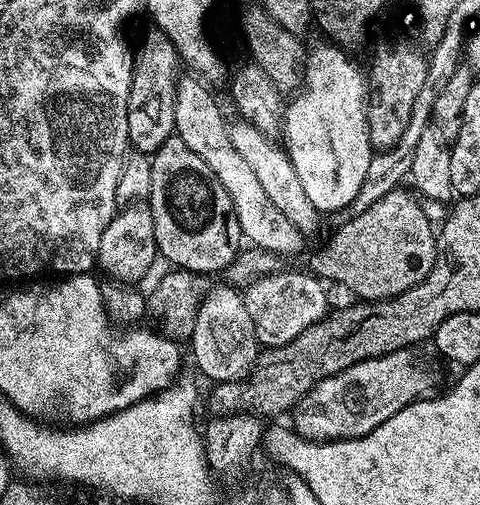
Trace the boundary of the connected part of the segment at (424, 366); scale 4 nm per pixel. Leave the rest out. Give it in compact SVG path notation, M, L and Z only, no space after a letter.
M403 347L382 357L358 361L350 369L326 377L326 381L318 381L295 405L296 434L317 441L362 437L378 429L382 421L390 421L406 405L431 396L439 388L436 386L440 383L441 364L435 358L427 359L420 351L423 350Z

